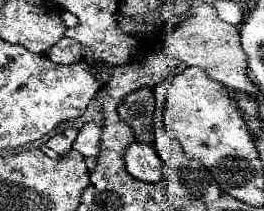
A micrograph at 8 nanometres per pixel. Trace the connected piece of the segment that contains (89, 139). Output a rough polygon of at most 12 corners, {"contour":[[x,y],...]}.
{"contour":[[102,124],[82,126],[74,150],[82,156],[100,156]]}

